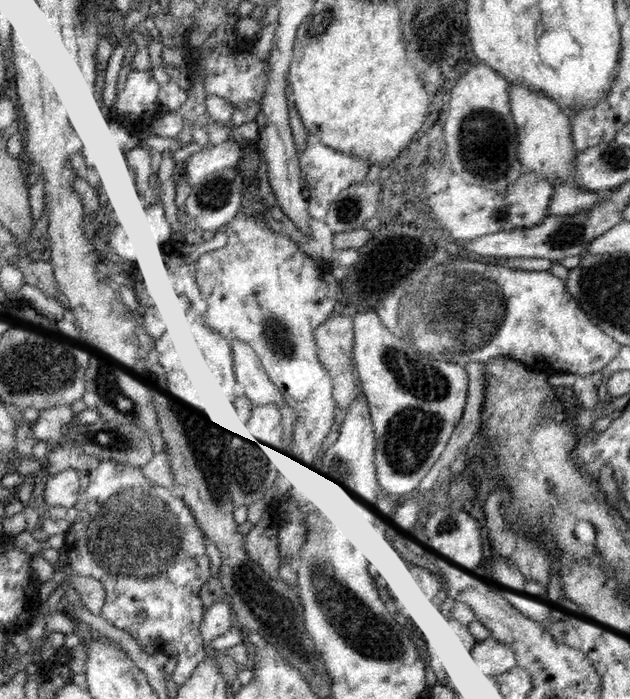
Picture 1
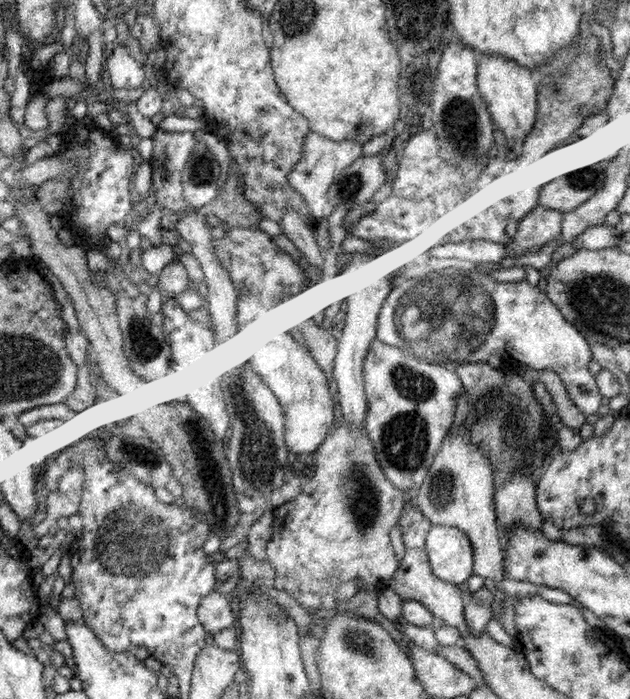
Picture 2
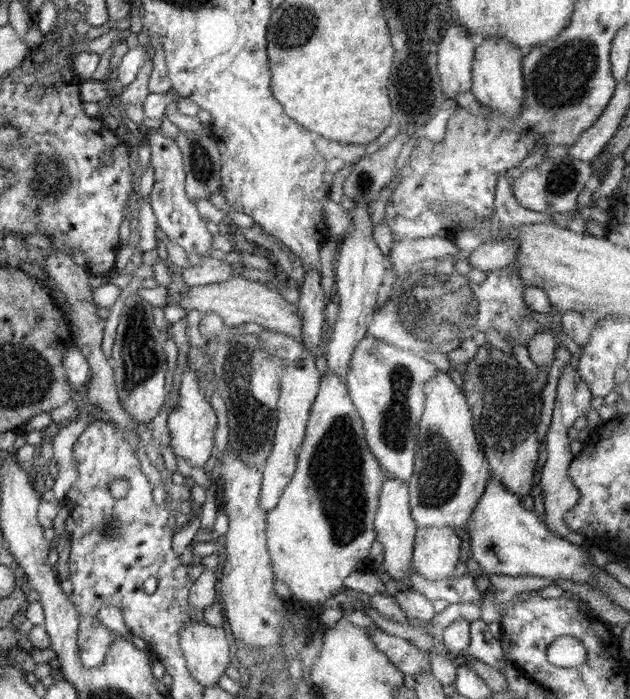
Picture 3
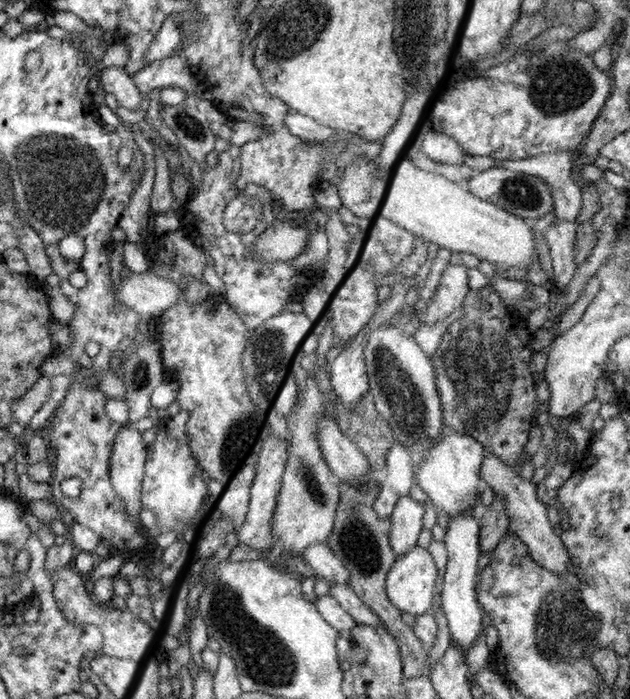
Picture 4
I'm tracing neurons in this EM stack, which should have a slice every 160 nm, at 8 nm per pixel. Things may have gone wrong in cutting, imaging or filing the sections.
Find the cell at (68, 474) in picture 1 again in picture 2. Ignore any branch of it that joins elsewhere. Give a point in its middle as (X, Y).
(58, 505)

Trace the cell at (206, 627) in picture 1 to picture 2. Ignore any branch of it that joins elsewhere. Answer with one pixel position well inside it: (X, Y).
(215, 612)

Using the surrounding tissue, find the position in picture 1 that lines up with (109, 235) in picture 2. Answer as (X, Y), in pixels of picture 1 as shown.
(99, 266)

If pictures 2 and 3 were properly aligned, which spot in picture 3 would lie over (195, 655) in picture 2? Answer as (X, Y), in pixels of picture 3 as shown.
(191, 648)

